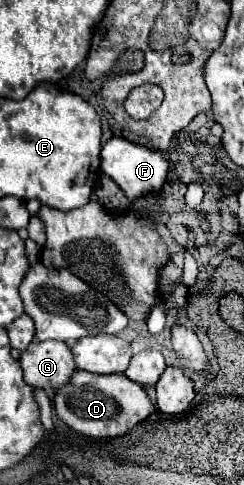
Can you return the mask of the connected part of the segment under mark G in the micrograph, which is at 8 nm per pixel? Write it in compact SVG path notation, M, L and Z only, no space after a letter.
M57 340L31 342L31 346L21 352L19 362L25 382L43 390L63 386L77 370L69 346Z

